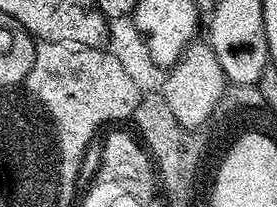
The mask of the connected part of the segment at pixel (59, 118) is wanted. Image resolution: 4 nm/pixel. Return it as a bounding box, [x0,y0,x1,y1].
[25,43,141,180]

